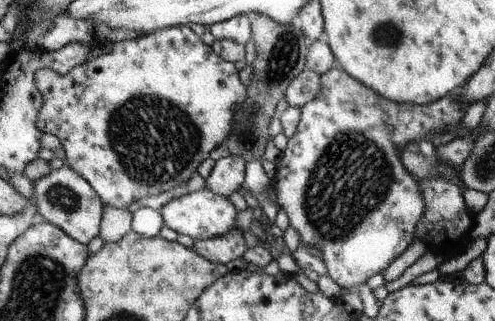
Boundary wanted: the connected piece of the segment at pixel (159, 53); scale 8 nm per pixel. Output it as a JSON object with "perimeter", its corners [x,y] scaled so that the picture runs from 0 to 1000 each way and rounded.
{"perimeter":[[[380,78],[339,84],[317,100],[291,106],[275,121],[255,121],[255,128],[218,140],[202,178],[182,187],[160,181],[152,209],[129,231],[111,227],[99,212],[79,221],[73,231],[73,259],[77,283],[83,283],[91,305],[91,327],[83,352],[77,352],[77,402],[89,408],[89,417],[103,417],[121,433],[121,449],[133,480],[131,514],[154,530],[190,583],[194,601],[202,607],[208,639],[257,654],[267,632],[287,620],[287,614],[343,595],[356,576],[376,570],[396,539],[396,526],[414,498],[424,495],[424,477],[430,477],[428,470],[448,439],[457,439],[457,427],[469,408],[477,340],[485,321],[497,315],[497,271],[485,252],[489,246],[481,240],[477,202],[457,196],[457,187],[444,178],[428,146],[416,140]]]}

